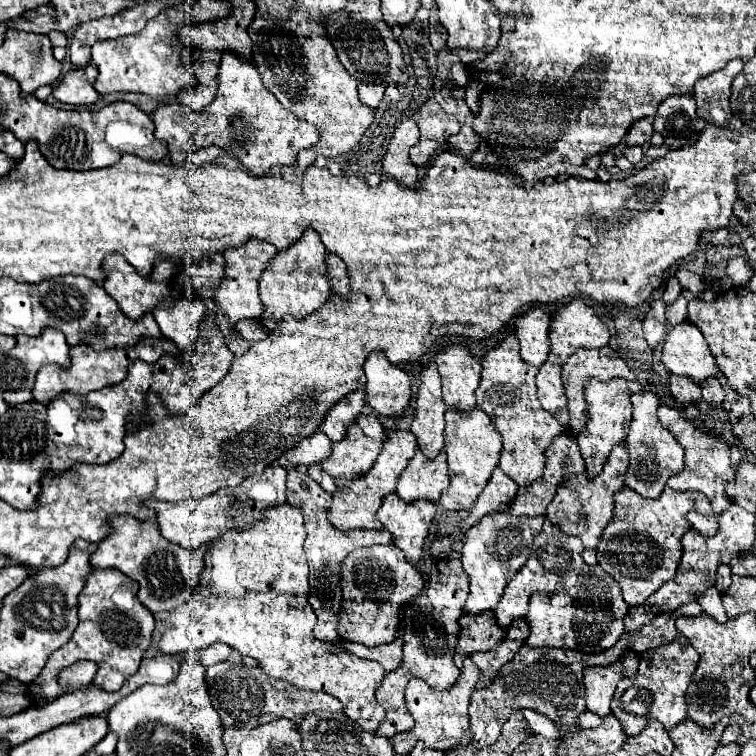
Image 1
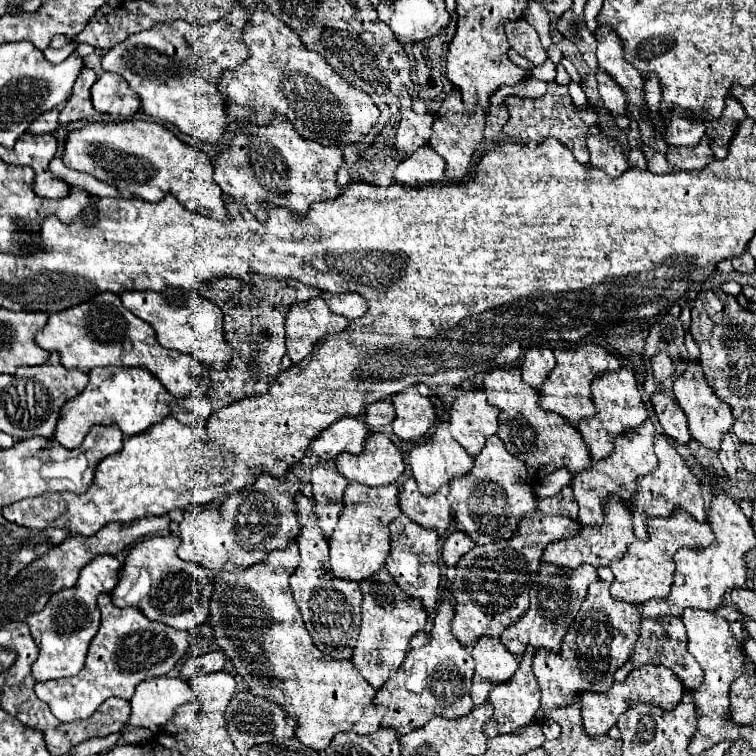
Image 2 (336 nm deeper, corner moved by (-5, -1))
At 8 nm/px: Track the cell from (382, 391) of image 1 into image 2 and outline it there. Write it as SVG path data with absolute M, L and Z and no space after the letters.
M416 390L394 394L392 404L396 408L392 430L402 440L420 440L436 420L432 402Z

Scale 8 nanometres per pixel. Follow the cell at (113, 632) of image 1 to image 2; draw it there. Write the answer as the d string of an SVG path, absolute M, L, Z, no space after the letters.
M110 594L98 596L98 608L102 612L102 626L96 638L92 638L84 670L76 676L38 682L34 686L36 696L44 700L52 708L52 714L56 714L56 718L62 722L90 718L96 708L112 696L130 700L138 682L168 674L180 656L188 650L188 632L152 622L136 608L116 608Z

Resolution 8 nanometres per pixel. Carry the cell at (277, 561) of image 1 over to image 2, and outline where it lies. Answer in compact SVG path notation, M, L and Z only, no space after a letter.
M290 540L284 550L274 550L266 554L266 560L254 566L236 572L218 570L212 580L214 592L210 600L210 626L214 630L216 644L232 660L234 668L244 676L250 692L264 696L276 704L282 704L288 714L298 718L296 738L308 748L324 750L328 748L332 736L338 732L376 732L380 728L382 712L372 706L376 690L364 678L360 678L360 674L356 674L356 668L350 660L336 660L314 646L290 588L290 576L294 574L298 562L298 542Z

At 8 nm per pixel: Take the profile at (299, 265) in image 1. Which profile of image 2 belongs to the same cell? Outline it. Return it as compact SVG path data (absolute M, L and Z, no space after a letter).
M316 296L306 302L298 302L288 310L284 322L286 354L296 364L312 352L314 344L322 336L342 332L346 330L346 326L348 320L334 314L324 298Z

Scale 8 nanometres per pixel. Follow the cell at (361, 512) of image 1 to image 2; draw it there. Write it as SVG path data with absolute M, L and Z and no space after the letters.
M352 482L344 492L344 506L336 530L330 536L330 566L332 572L348 580L364 580L376 574L390 552L388 525L402 514L398 506L398 488L394 484L382 488L368 488L365 484Z

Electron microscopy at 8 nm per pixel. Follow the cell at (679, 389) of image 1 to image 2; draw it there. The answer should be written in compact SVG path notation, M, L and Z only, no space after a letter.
M654 392L652 394L652 404L654 404L654 410L658 414L658 420L664 428L664 432L668 436L672 436L678 444L688 444L690 440L690 434L688 434L688 426L686 426L686 418L684 414L680 412L680 406L676 406L676 400L672 394L660 394L660 392Z

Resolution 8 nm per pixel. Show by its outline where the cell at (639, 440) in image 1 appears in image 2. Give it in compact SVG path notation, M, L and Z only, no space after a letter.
M668 444L666 448L660 448L660 452L656 452L656 454L658 454L658 466L650 474L640 476L636 480L636 492L632 496L632 512L636 506L646 514L646 518L652 518L652 516L668 516L668 514L672 514L672 510L684 508L698 522L704 522L706 508L704 508L704 498L700 492L698 476L692 472L692 468L684 462L684 458L676 452L676 448L672 444Z

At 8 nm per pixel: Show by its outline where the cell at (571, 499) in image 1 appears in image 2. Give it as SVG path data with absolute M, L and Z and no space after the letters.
M610 496L604 504L604 516L606 516L606 524L602 524L600 528L580 526L578 538L550 542L544 550L542 562L556 564L556 566L568 566L568 568L576 568L580 564L592 564L598 568L598 566L608 566L614 560L620 560L620 556L626 552L628 544L636 540L634 524L632 524L632 520L634 520L632 510L628 508L628 504L622 498Z

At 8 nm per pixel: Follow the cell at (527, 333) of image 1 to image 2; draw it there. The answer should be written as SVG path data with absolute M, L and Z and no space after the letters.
M530 348L522 362L522 380L528 382L532 388L540 388L554 366L556 359L550 348Z

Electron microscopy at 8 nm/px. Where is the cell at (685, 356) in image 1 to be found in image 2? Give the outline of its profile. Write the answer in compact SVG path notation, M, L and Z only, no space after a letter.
M694 360L688 362L686 370L674 380L672 392L674 392L676 402L680 404L680 408L688 416L688 428L690 428L692 438L698 440L700 444L712 448L712 450L718 450L718 446L722 442L722 434L728 432L732 422L734 422L732 420L732 410L730 410L730 406L726 402L722 402L716 396L716 390L706 382L700 362L694 362Z

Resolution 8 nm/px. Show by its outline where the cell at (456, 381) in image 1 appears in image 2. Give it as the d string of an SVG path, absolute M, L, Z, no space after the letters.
M482 388L464 390L450 408L450 432L452 438L476 456L484 448L486 436L498 430L500 408L488 404Z

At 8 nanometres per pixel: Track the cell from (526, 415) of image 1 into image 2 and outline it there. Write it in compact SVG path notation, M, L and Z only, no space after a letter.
M498 368L486 374L484 378L484 390L488 396L488 402L500 408L500 422L498 422L498 436L504 440L506 450L520 458L526 464L526 470L534 478L544 478L550 472L558 468L568 468L568 472L574 476L586 468L590 468L592 458L588 452L586 442L582 440L582 434L568 424L560 414L544 412L540 406L540 392L522 382L520 368Z

